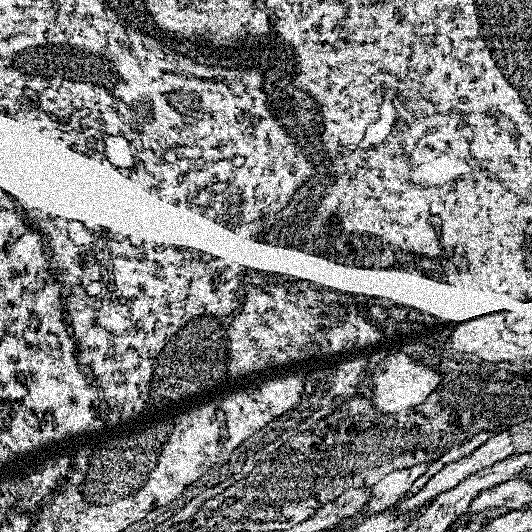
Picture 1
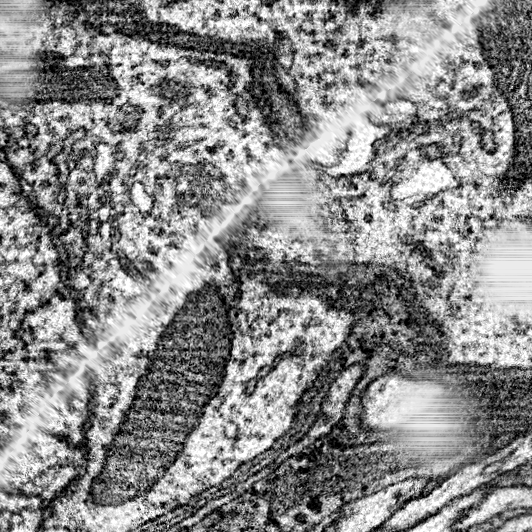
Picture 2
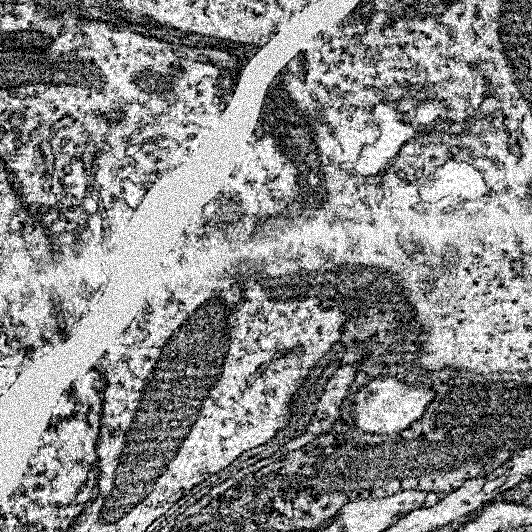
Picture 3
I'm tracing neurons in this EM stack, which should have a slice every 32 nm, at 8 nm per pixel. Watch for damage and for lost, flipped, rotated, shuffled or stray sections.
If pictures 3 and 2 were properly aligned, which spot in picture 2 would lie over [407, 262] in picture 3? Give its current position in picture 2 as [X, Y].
[408, 262]

